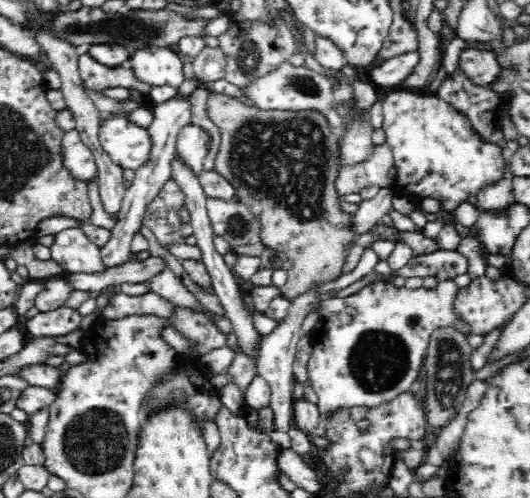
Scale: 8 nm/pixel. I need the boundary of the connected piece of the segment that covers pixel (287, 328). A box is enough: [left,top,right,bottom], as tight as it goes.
[258,284,320,432]

